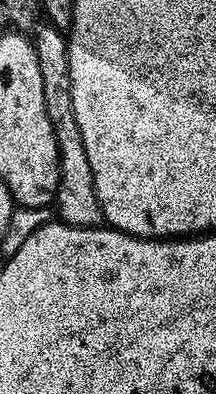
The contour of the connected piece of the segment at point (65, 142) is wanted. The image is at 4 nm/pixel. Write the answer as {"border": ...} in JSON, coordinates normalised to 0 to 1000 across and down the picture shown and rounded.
{"border":[[[236,61],[171,63],[157,104],[176,132],[176,173],[194,180],[194,244],[213,254],[213,289],[250,315],[250,350],[269,355],[278,388],[278,454],[250,515],[273,561],[310,574],[440,574],[481,563],[481,541],[435,487],[435,437],[417,437],[417,404],[398,396],[398,365],[380,365],[380,335],[361,305],[343,305],[343,254],[324,234],[324,142],[301,79]]]}

